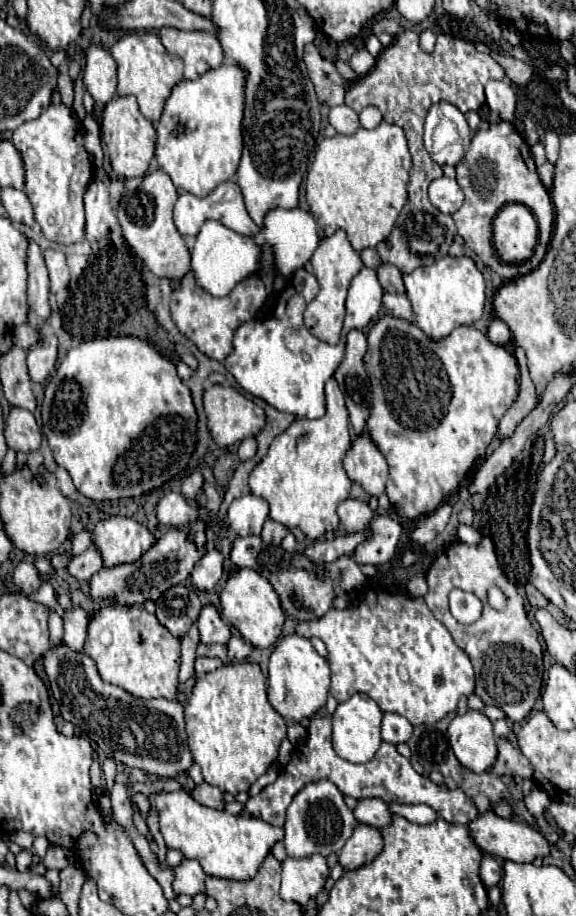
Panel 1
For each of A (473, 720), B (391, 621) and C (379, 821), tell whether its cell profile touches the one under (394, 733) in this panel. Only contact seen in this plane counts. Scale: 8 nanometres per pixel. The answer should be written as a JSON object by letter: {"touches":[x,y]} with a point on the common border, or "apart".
{"A":"apart","B":{"touches":[401,715]},"C":"apart"}

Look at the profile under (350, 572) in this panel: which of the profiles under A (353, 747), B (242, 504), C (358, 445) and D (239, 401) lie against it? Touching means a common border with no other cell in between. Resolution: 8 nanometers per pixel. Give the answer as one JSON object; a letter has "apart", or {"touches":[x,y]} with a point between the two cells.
{"A":"apart","B":{"touches":[247,535]},"C":"apart","D":"apart"}

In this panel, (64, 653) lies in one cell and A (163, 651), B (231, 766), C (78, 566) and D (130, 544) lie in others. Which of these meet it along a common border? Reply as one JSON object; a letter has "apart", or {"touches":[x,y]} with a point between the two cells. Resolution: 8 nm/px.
{"A":{"touches":[122,687]},"B":{"touches":[186,733]},"C":"apart","D":"apart"}

